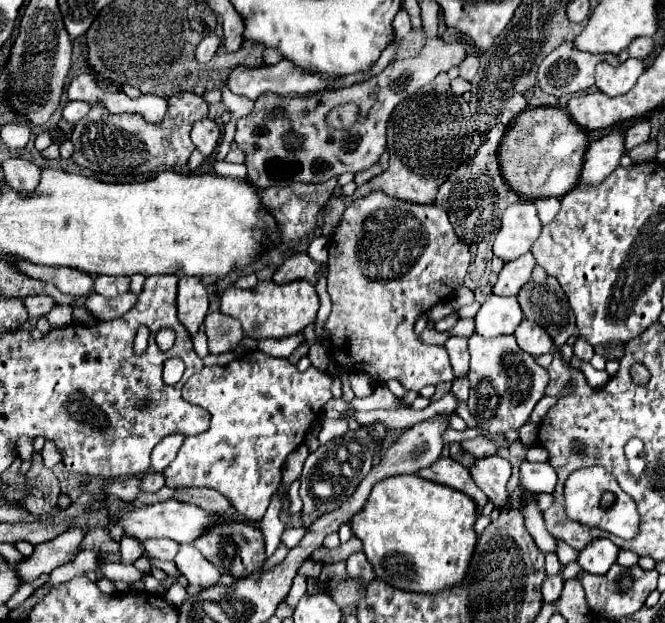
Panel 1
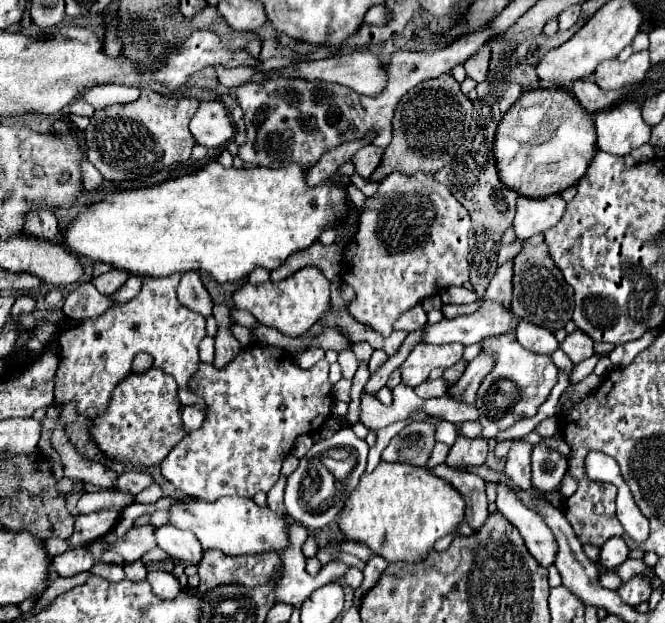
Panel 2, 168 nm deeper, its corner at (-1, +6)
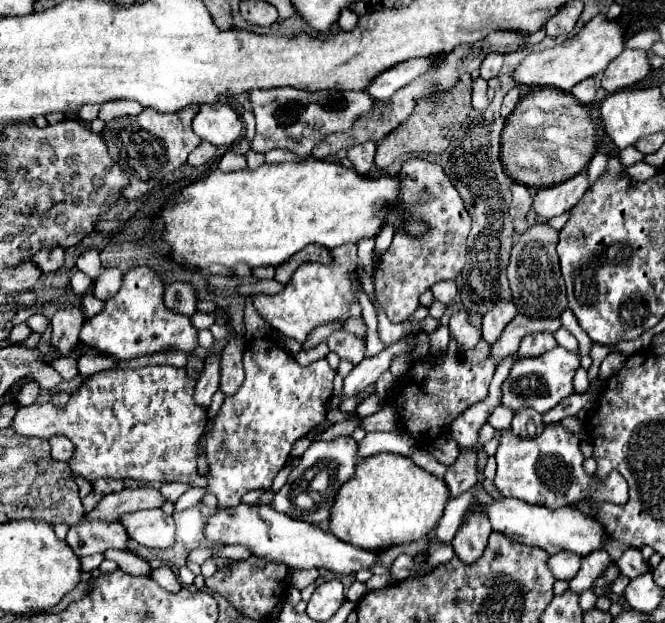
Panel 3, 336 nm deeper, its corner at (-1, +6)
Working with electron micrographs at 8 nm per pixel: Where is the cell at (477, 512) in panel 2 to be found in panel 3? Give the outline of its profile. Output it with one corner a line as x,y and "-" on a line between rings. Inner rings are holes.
484,511
466,513
462,517
458,533
452,539
454,553
466,563
476,561
476,557
482,555
490,533
492,533
492,525

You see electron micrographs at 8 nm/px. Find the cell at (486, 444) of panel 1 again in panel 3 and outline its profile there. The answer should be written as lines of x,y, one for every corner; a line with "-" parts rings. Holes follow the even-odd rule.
460,449
458,459
448,467
444,481
450,489
450,497
456,497
478,483
478,449

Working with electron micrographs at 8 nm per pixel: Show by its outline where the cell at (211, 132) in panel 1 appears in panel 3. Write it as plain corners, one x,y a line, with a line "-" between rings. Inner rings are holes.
222,103
200,105
192,127
202,141
208,141
216,147
230,147
244,133
244,125
238,113

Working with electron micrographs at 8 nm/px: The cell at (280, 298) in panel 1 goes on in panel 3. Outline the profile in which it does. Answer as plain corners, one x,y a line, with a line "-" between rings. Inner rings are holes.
346,243
333,249
336,261
330,265
320,263
304,263
296,269
292,279
286,283
286,287
276,295
258,293
252,295
252,305
260,313
260,317
276,331
280,331
286,337
292,337
300,343
306,341
308,333
334,319
350,319
360,317
360,305
354,297
354,287
350,285
350,275
357,272
358,245

